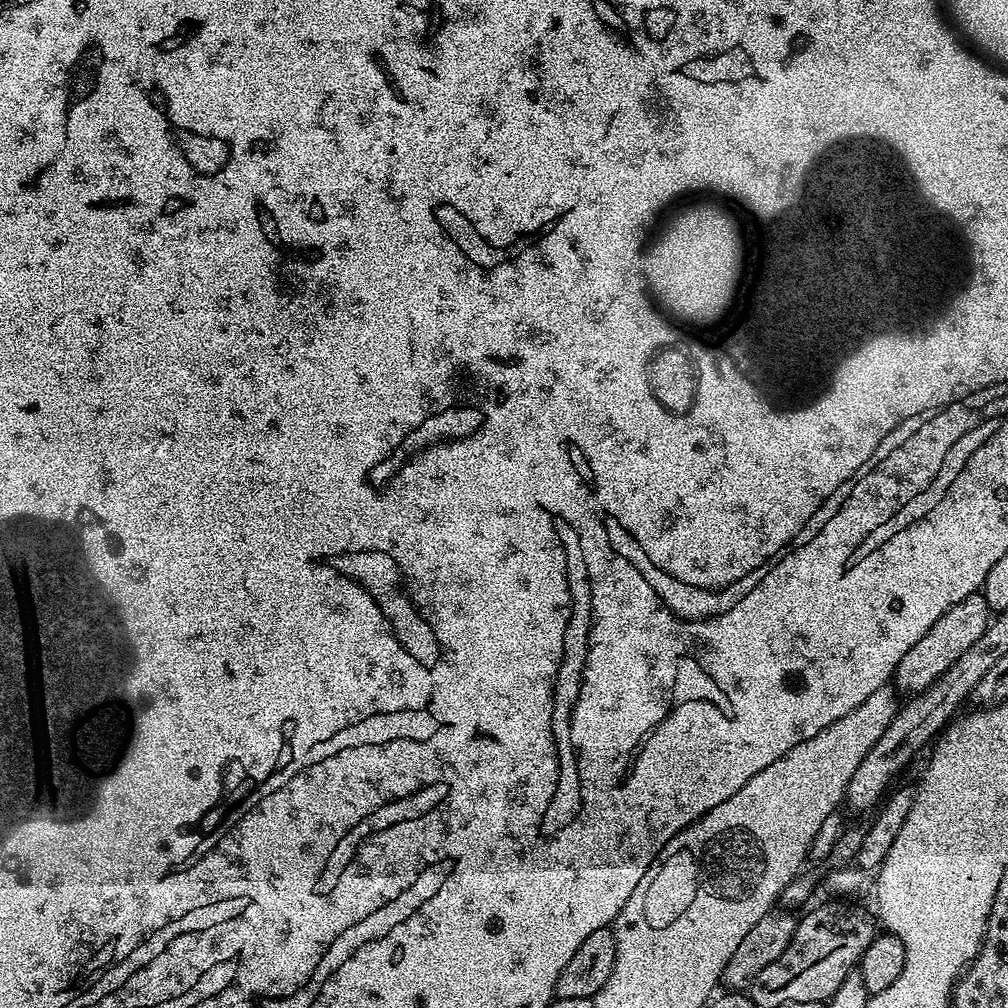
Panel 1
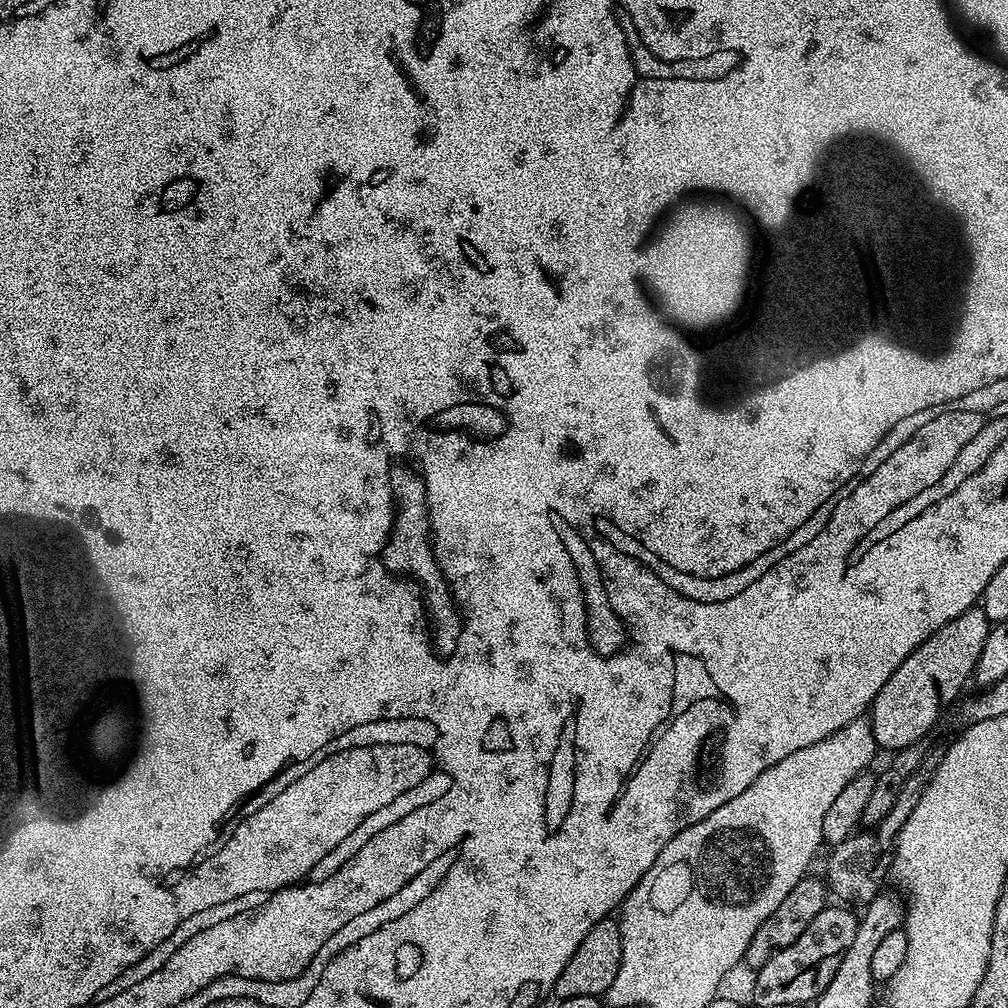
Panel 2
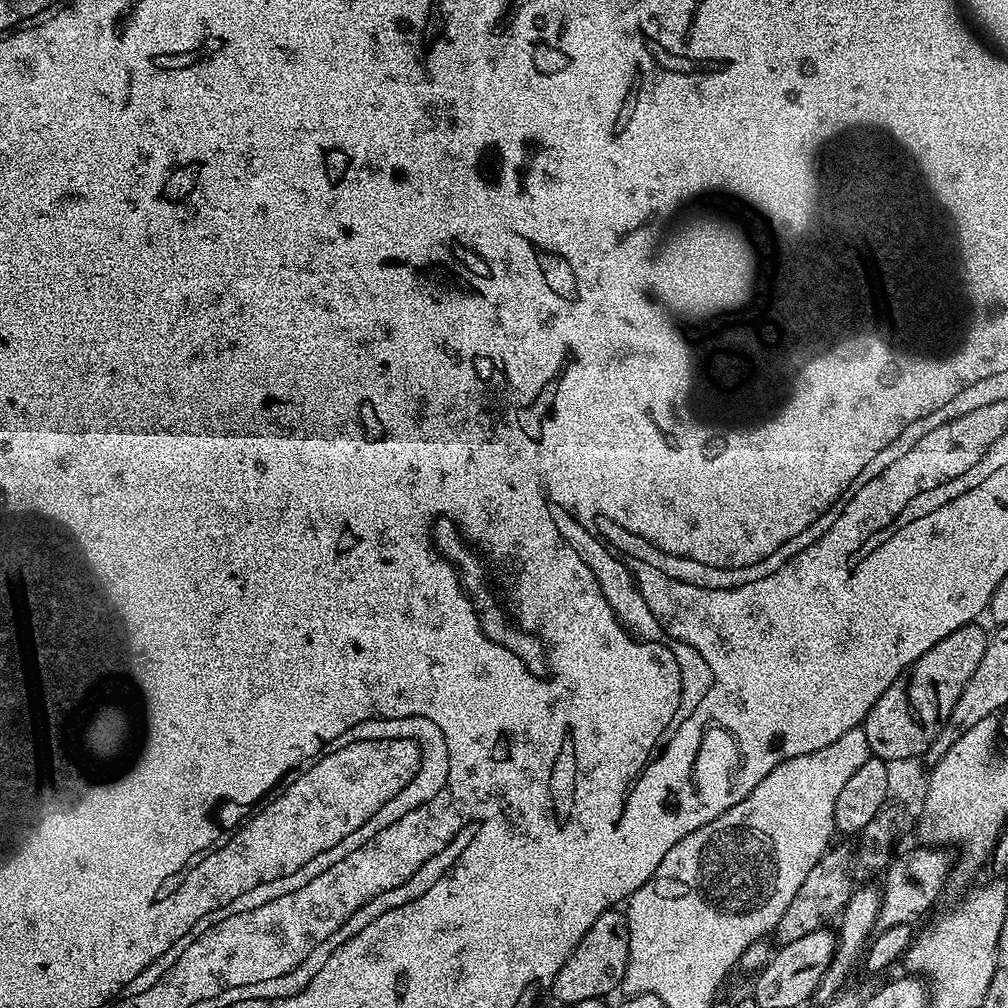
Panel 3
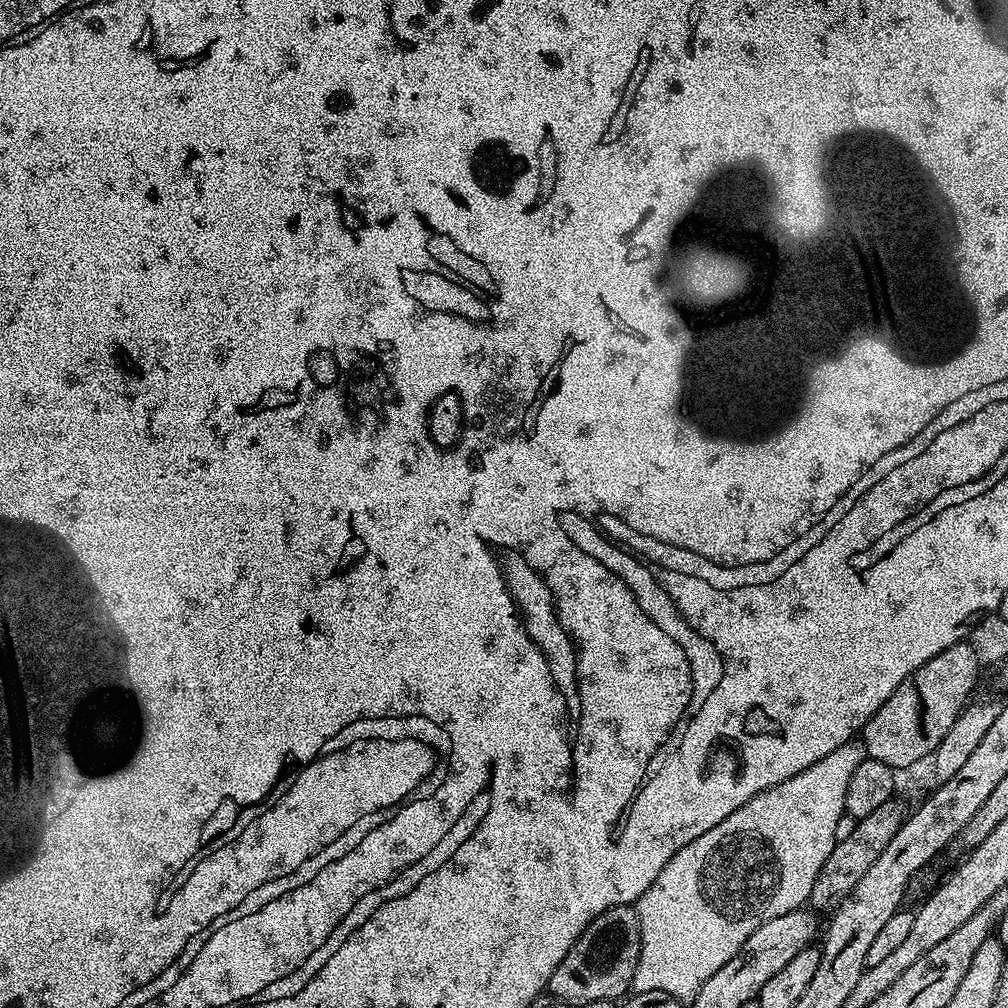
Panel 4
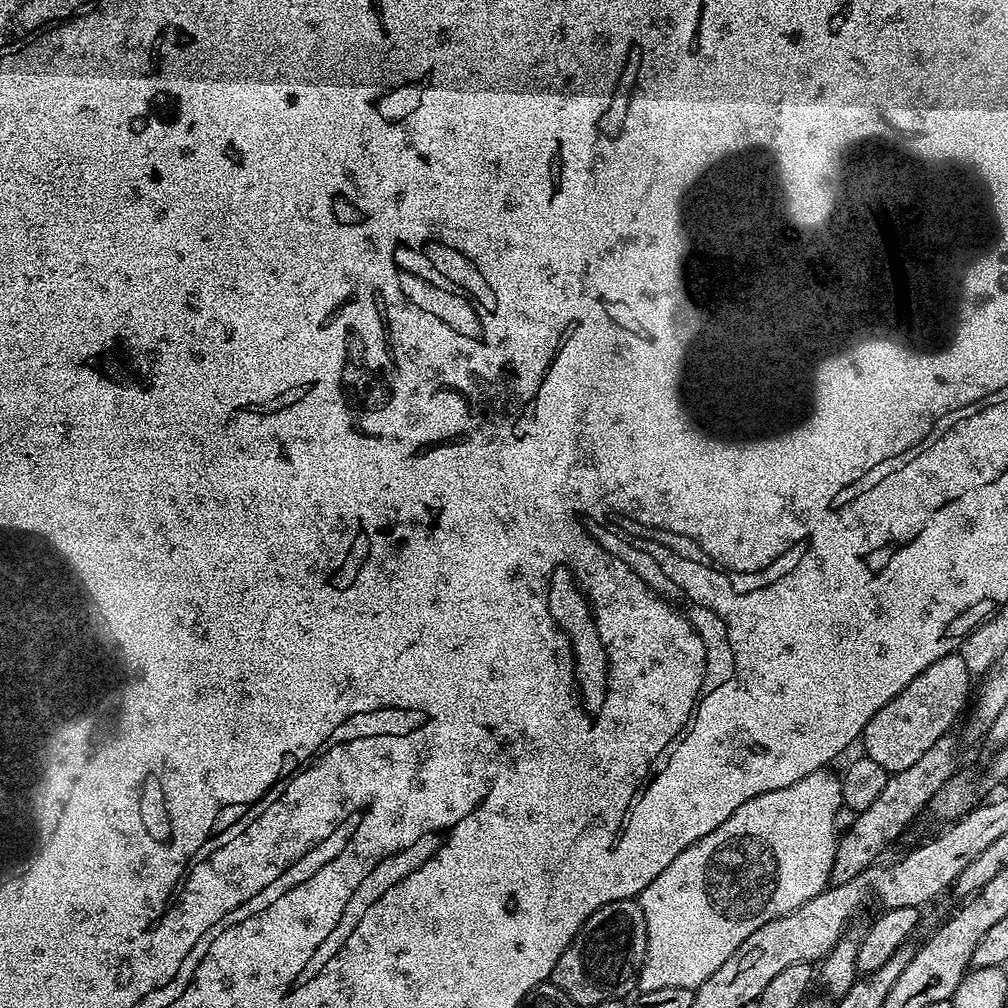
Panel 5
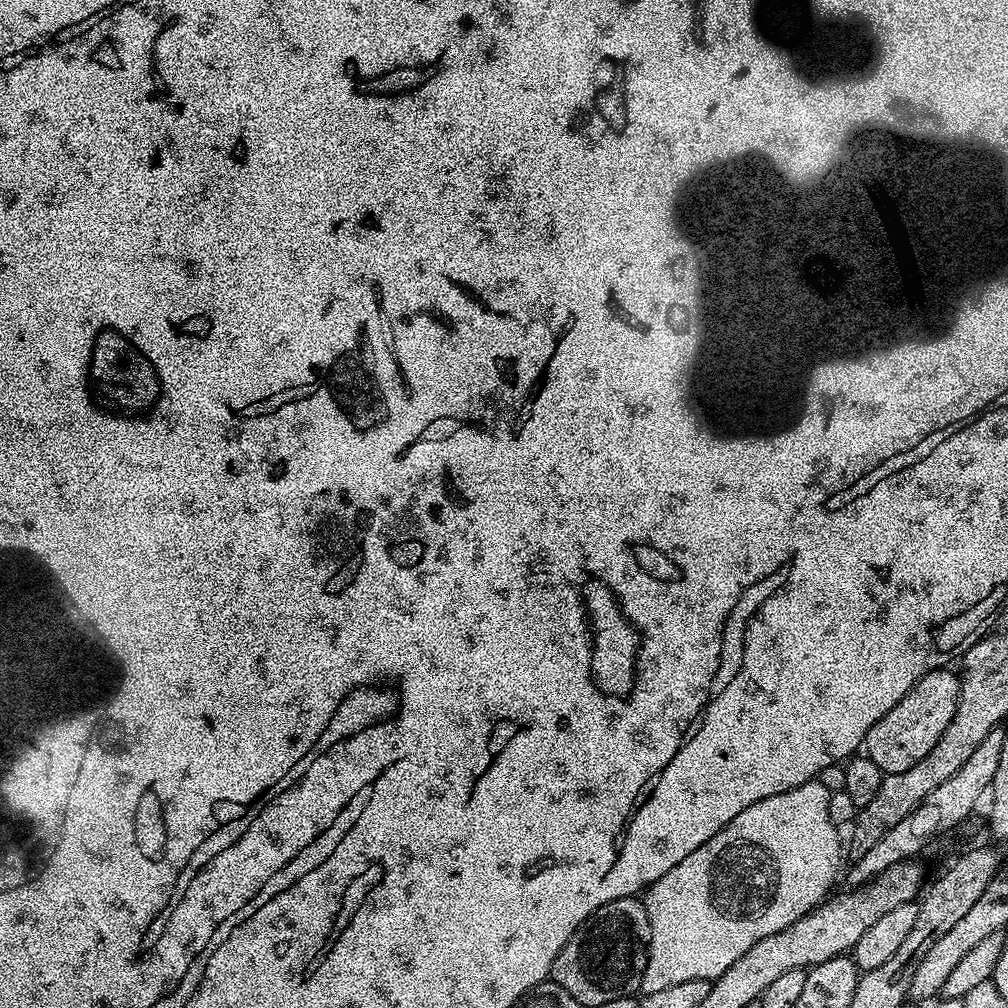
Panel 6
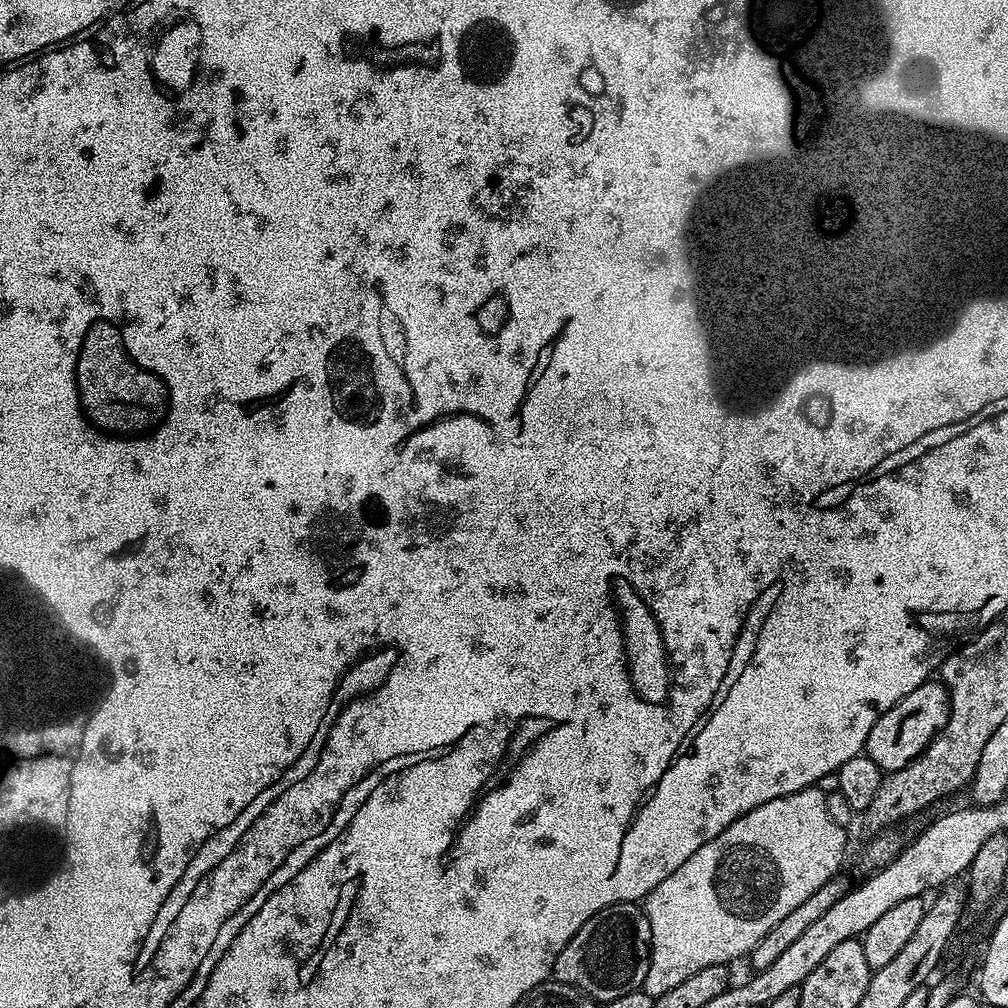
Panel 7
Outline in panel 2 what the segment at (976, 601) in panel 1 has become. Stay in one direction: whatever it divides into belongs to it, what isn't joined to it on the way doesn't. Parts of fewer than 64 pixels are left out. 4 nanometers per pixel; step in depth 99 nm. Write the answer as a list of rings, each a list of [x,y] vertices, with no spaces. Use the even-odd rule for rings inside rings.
[[[977,606],[966,610],[958,614],[958,618],[946,622],[946,626],[934,630],[934,634],[930,634],[930,638],[926,638],[926,642],[915,648],[910,658],[886,678],[886,686],[878,690],[870,709],[877,749],[899,750],[929,735],[927,732],[935,726],[944,707],[961,695],[959,692],[967,680],[973,679],[989,631],[990,621],[983,608]]]

